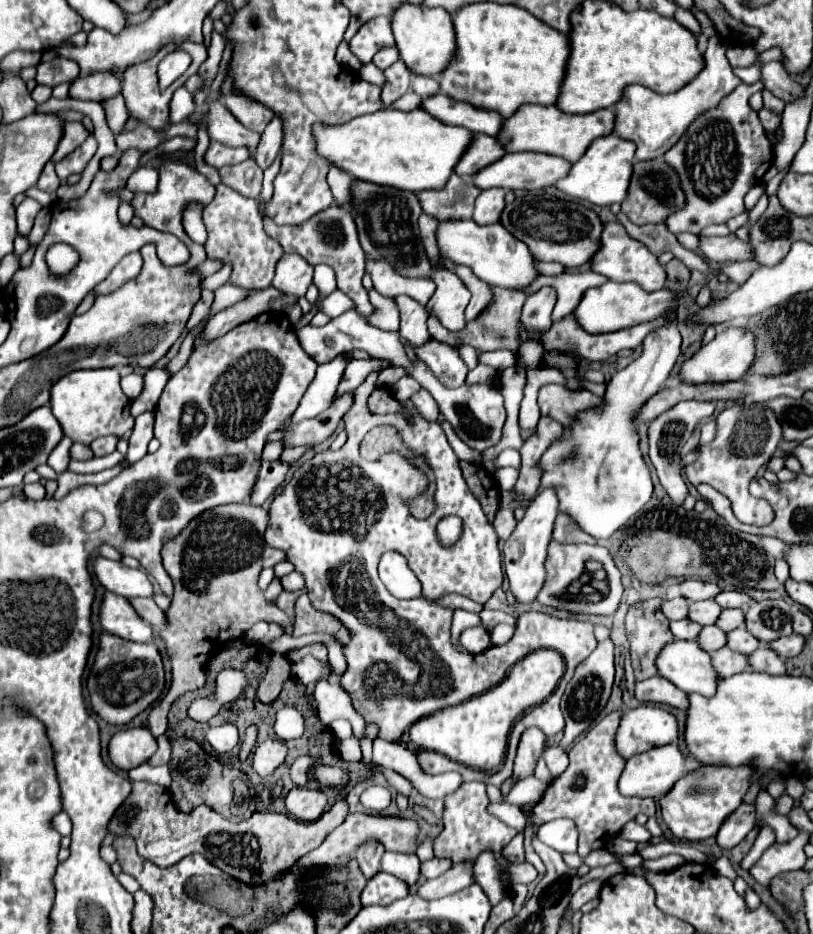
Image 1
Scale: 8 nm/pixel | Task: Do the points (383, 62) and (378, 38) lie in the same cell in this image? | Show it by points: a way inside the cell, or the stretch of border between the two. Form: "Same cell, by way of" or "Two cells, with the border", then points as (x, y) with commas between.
Two cells, with the border (372, 61), (374, 59), (374, 56), (379, 51), (382, 51), (387, 47), (395, 47)

